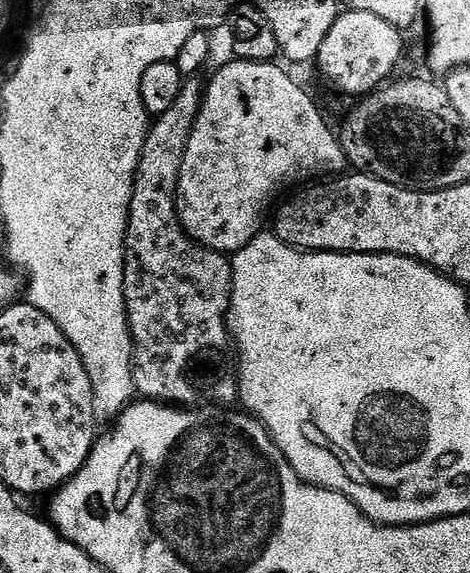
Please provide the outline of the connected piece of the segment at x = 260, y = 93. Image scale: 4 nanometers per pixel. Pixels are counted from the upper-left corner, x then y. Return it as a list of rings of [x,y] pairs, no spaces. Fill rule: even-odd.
[[[273,61],[232,62],[219,68],[209,87],[207,83],[204,88],[201,108],[177,182],[177,218],[181,220],[182,229],[196,243],[222,253],[235,253],[243,249],[259,234],[265,214],[267,219],[274,206],[273,198],[288,183],[297,182],[297,185],[301,185],[318,177],[333,177],[347,167],[340,138],[334,128],[333,131],[329,128],[328,121],[321,116],[308,90],[295,85],[282,70],[276,68]]]

